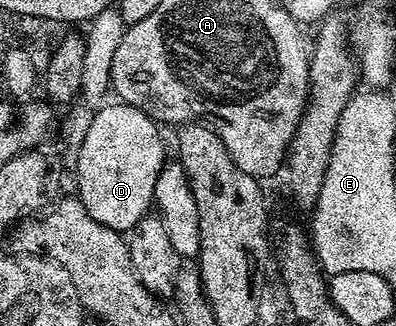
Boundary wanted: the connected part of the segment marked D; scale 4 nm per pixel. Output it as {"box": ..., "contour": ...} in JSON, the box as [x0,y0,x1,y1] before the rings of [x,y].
{"box":[76,105,168,232],"contour":[[[104,105],[84,137],[76,169],[76,194],[97,222],[119,232],[130,232],[147,217],[146,209],[151,209],[156,180],[168,155],[153,118],[135,106],[117,105]]]}

